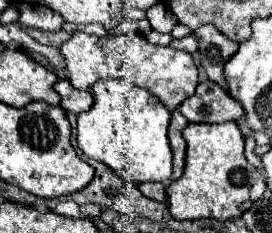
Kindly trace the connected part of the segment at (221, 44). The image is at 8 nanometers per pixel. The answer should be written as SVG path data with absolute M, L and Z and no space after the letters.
M203 25L201 29L195 31L195 37L199 39L199 55L201 55L201 65L207 71L209 79L221 85L225 91L229 91L223 75L223 67L229 61L229 55L237 51L239 43L229 41L225 35L221 35L213 25Z

